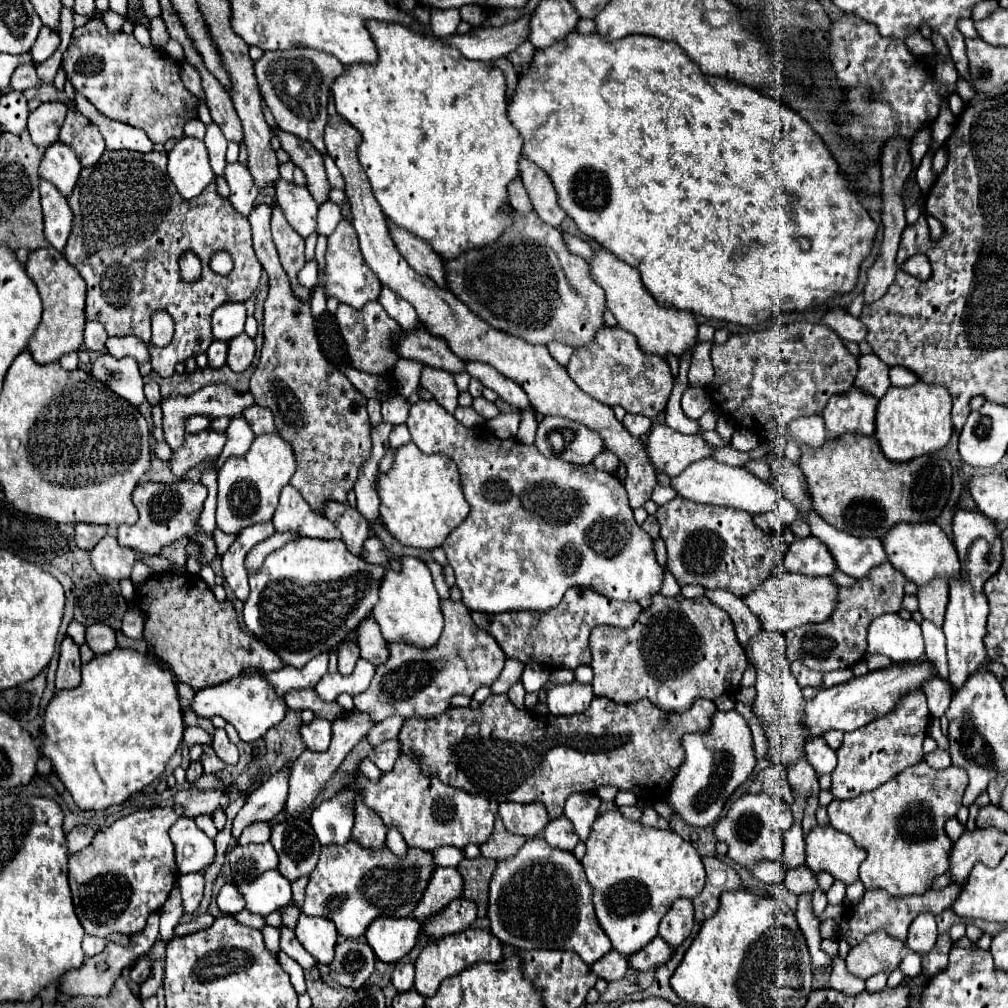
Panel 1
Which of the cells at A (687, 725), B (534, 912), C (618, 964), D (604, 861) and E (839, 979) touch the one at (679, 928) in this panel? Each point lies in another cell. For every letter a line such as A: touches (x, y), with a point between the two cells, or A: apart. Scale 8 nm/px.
A: apart
B: apart
C: apart
D: touches (669, 908)
E: apart

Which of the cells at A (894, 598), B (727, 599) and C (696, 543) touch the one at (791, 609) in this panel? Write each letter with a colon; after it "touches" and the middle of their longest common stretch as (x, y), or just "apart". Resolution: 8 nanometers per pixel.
A: touches (822, 622)
B: touches (753, 612)
C: touches (756, 588)

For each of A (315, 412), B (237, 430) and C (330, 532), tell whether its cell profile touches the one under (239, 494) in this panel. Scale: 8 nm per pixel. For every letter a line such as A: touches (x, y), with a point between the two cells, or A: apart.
A: touches (293, 454)
B: touches (238, 455)
C: touches (278, 501)

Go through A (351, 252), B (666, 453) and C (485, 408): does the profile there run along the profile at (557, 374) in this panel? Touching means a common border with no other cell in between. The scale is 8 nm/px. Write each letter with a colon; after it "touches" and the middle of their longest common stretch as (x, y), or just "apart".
A: touches (362, 254)
B: touches (651, 461)
C: apart

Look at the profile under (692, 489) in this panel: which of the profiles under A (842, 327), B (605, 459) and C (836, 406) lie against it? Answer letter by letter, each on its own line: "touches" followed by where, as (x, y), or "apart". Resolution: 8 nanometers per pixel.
A: apart
B: apart
C: apart

